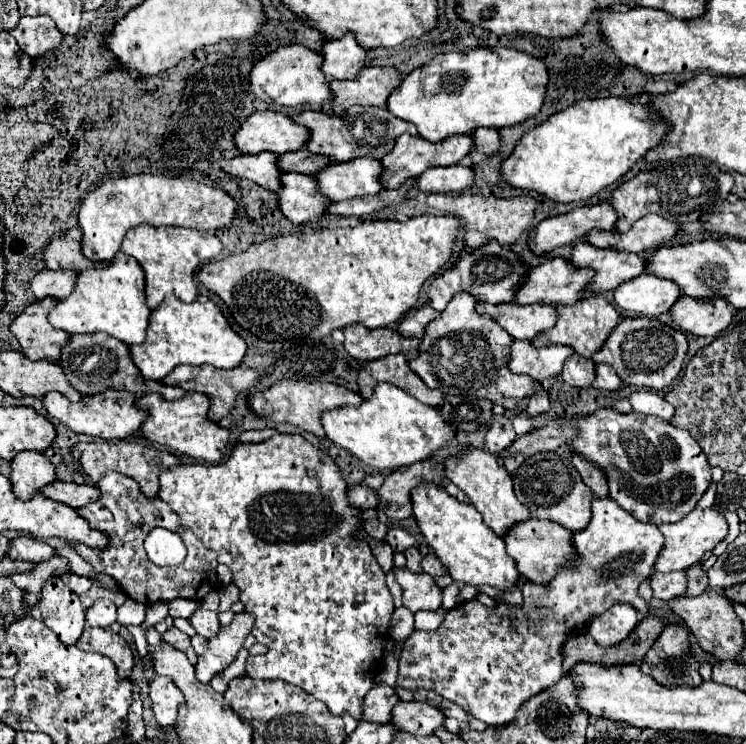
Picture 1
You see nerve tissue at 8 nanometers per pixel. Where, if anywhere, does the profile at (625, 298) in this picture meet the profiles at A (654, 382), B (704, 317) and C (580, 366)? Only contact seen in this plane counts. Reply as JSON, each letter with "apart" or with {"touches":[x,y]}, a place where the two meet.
{"A":{"touches":[641,315]},"B":{"touches":[675,303]},"C":"apart"}

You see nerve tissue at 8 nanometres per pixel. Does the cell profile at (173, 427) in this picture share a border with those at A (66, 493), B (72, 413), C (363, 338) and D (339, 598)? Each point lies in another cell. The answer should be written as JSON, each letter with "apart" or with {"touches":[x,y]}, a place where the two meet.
{"A":"apart","B":{"touches":[143,409]},"C":"apart","D":{"touches":[215,463]}}

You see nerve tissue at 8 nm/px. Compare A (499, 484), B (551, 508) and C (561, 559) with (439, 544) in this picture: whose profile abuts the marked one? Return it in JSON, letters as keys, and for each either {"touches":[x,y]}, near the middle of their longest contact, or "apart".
{"A":{"touches":[484,521]},"B":"apart","C":{"touches":[511,557]}}

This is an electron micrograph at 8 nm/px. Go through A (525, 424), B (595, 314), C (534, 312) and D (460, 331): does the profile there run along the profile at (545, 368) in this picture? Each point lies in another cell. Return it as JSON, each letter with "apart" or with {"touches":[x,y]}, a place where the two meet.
{"A":"apart","B":{"touches":[554,344]},"C":{"touches":[523,339]},"D":{"touches":[511,368]}}

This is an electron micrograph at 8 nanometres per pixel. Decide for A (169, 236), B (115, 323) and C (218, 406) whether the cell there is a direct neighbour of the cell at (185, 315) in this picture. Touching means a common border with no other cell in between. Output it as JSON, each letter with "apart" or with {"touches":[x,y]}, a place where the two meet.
{"A":{"touches":[177,297]},"B":{"touches":[146,331]},"C":{"touches":[200,365]}}

